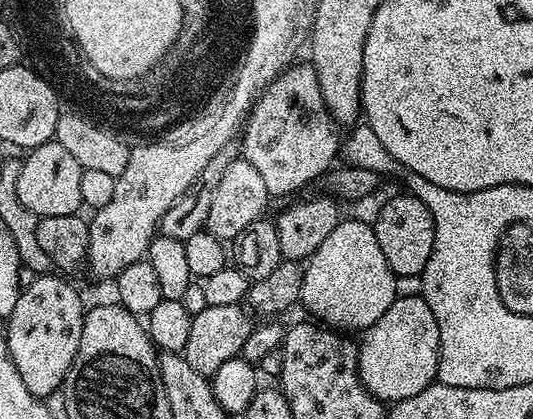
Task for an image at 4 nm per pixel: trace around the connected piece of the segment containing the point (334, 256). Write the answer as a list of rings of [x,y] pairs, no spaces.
[[[344,218],[338,226],[334,226],[334,230],[330,230],[322,246],[318,246],[318,250],[314,250],[314,254],[308,257],[299,303],[304,304],[305,310],[312,315],[309,317],[315,318],[321,325],[333,330],[343,330],[348,334],[360,334],[365,328],[374,326],[374,322],[378,322],[378,318],[382,318],[382,314],[390,310],[398,295],[396,284],[398,278],[390,270],[386,254],[382,254],[382,246],[378,246],[375,227],[371,223],[363,224],[360,220]]]

